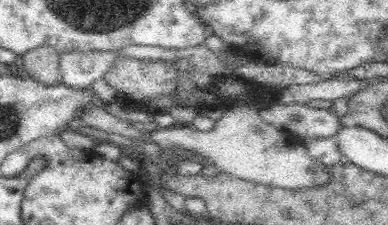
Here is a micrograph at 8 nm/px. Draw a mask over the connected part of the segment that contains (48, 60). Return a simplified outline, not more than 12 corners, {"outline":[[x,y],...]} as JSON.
{"outline":[[38,45],[21,55],[29,75],[46,85],[64,84],[59,51]]}

